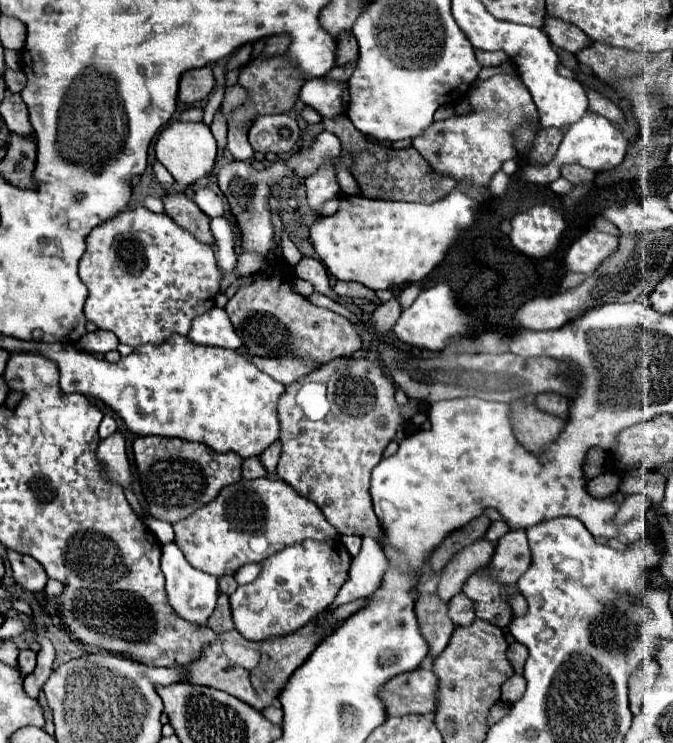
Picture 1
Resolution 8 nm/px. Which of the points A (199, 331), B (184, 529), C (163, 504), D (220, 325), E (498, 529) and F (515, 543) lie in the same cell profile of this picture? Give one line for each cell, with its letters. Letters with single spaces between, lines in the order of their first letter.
A D
B
C
E
F

